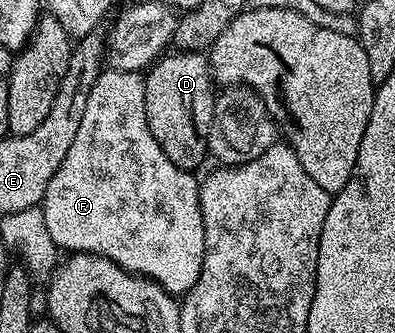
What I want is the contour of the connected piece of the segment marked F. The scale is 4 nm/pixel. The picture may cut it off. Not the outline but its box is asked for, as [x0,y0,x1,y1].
[42,69,206,297]

